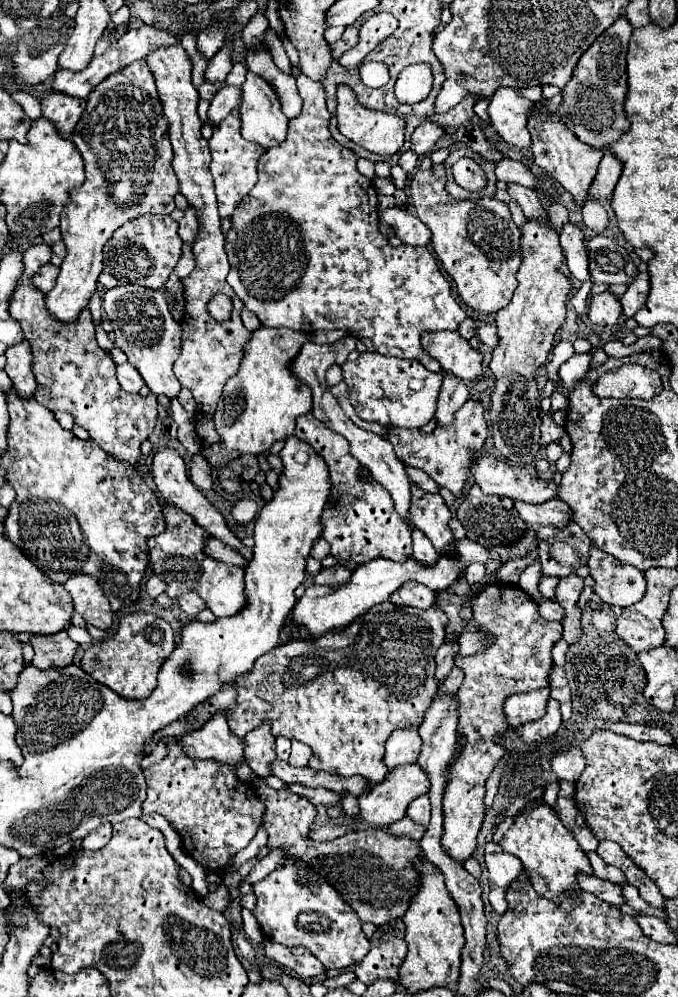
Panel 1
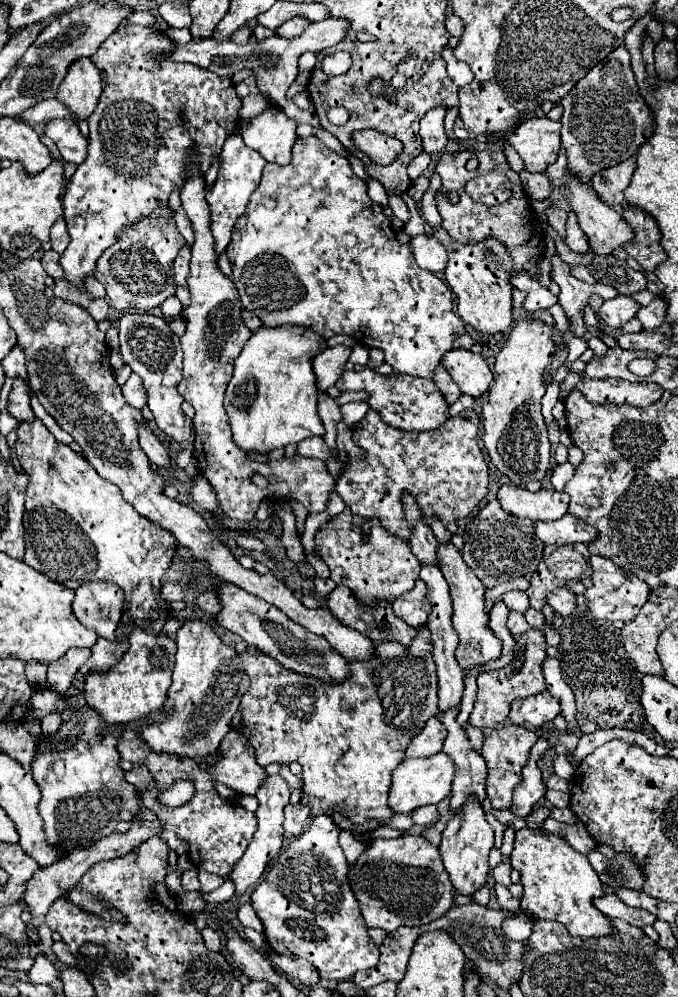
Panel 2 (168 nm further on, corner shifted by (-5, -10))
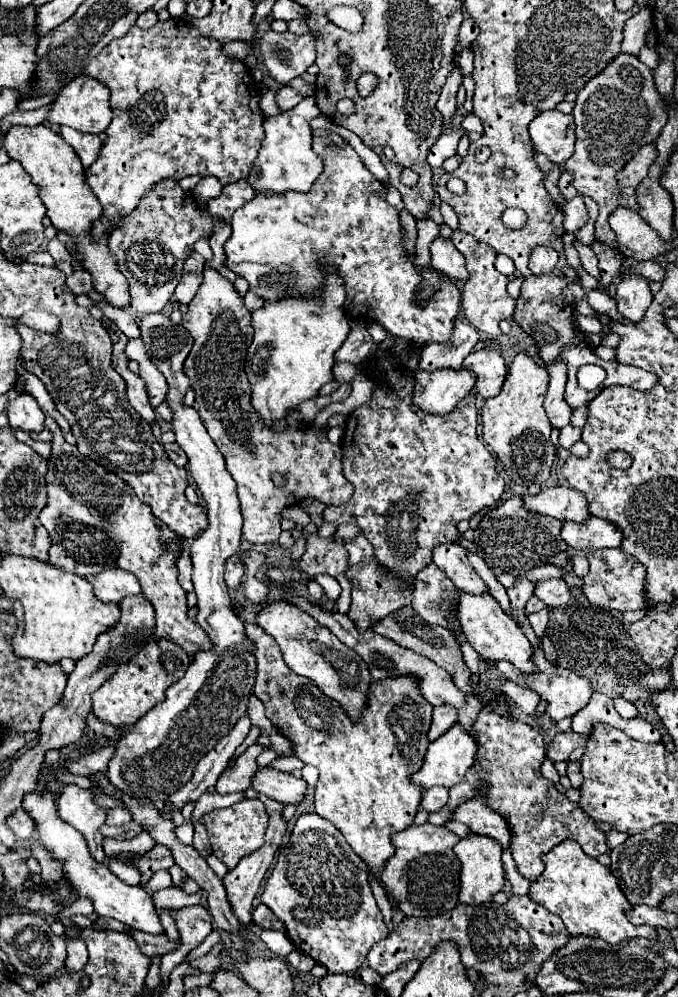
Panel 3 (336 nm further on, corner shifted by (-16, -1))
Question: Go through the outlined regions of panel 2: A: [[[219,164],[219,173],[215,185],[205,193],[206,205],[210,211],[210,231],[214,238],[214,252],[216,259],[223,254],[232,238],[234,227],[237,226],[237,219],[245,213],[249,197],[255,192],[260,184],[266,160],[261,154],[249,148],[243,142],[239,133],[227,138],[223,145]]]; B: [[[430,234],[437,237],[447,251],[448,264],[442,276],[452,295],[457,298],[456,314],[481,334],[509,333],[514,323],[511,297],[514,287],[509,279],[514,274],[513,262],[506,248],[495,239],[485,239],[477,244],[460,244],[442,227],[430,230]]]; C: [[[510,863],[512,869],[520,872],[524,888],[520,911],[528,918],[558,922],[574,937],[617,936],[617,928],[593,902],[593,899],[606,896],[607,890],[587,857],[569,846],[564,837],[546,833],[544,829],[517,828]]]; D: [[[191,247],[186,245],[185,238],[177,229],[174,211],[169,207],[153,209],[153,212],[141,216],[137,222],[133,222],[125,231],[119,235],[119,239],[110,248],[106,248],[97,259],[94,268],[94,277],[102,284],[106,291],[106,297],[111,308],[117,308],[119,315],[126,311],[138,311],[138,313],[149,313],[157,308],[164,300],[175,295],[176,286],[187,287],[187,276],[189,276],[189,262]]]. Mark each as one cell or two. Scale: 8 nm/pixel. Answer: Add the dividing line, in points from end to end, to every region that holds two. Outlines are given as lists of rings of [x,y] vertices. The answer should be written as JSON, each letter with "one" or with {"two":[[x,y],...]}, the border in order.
{"A":"one","B":"one","C":"one","D":{"two":[[186,245],[172,261],[172,277],[175,286]]}}

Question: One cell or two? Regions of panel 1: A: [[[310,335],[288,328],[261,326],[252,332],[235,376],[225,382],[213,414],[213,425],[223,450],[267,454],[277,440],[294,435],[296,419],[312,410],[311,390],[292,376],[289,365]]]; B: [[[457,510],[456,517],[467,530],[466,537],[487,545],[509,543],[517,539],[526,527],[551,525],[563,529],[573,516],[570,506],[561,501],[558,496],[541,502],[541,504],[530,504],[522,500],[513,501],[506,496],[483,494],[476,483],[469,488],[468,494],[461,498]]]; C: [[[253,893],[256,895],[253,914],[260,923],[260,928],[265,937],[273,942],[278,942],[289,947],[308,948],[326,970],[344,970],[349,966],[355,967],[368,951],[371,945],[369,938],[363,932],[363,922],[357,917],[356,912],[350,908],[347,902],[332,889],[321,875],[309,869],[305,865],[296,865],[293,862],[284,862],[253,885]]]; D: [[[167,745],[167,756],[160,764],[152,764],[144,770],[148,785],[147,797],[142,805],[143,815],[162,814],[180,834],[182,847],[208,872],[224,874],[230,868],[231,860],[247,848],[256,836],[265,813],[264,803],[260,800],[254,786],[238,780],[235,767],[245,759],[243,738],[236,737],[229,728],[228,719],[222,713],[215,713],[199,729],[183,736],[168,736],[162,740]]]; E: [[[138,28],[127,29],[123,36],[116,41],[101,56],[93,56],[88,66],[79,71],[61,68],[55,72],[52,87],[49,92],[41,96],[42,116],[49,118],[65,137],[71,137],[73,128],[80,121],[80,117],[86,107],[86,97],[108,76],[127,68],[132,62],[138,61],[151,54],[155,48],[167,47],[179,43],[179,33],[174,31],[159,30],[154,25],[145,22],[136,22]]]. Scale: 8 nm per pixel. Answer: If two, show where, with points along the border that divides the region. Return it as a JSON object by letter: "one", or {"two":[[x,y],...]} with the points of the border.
{"A":"one","B":{"two":[[513,501],[516,513],[527,526]]},"C":"one","D":{"two":[[176,737],[177,745],[189,757],[212,758],[235,766]]},"E":{"two":[[52,90],[62,91],[85,99]]}}

